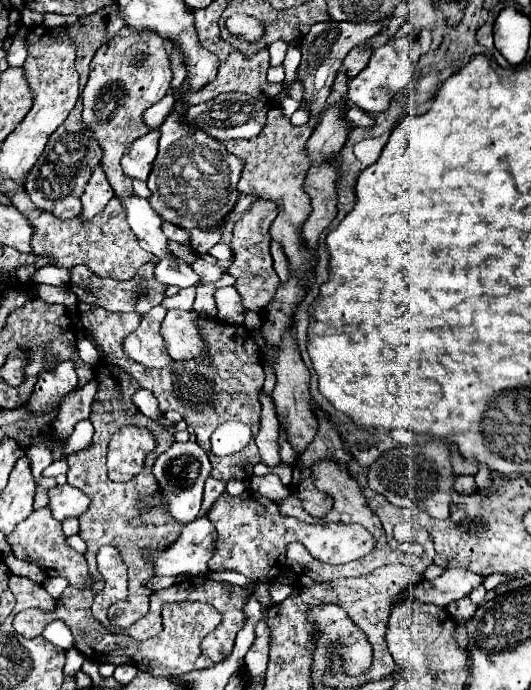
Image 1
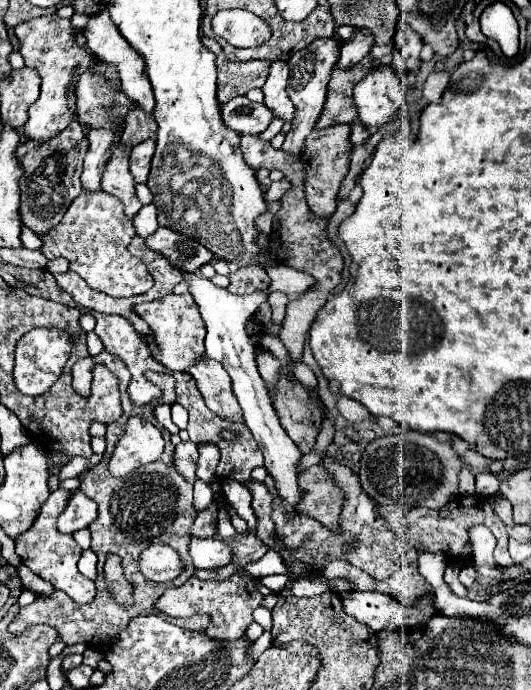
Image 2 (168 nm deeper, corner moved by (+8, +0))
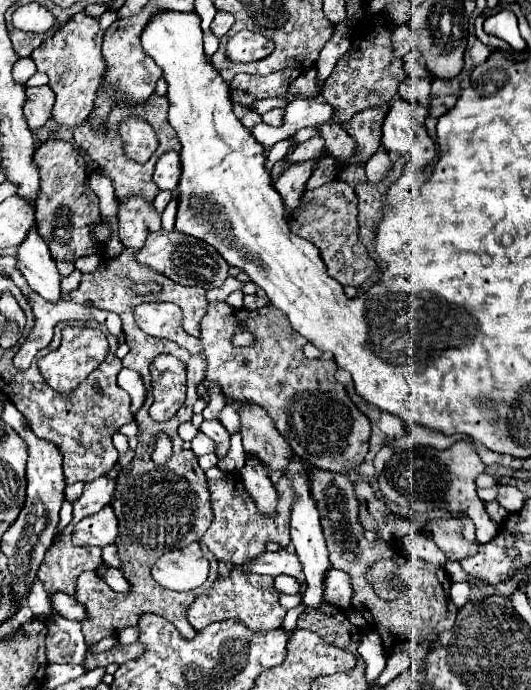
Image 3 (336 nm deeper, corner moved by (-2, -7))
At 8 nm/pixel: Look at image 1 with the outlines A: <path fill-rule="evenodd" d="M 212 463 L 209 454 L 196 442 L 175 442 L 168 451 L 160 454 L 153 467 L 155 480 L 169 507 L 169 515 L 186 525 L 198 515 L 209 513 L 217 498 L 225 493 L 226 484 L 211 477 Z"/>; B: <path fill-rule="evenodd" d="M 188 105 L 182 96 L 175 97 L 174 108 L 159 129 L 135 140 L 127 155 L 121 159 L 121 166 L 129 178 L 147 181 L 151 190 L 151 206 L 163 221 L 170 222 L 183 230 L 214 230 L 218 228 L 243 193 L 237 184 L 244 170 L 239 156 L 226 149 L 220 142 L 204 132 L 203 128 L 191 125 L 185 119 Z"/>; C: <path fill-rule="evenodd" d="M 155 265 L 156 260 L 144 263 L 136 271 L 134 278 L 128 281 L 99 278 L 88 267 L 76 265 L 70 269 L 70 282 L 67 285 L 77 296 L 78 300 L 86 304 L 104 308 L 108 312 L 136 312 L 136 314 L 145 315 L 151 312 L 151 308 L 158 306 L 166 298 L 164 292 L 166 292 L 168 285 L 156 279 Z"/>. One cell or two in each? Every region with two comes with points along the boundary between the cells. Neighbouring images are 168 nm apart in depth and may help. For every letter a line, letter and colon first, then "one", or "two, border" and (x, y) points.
A: two, border (210, 477), (205, 481), (202, 488), (200, 513)
B: two, border (159, 129), (158, 148), (147, 180)
C: one

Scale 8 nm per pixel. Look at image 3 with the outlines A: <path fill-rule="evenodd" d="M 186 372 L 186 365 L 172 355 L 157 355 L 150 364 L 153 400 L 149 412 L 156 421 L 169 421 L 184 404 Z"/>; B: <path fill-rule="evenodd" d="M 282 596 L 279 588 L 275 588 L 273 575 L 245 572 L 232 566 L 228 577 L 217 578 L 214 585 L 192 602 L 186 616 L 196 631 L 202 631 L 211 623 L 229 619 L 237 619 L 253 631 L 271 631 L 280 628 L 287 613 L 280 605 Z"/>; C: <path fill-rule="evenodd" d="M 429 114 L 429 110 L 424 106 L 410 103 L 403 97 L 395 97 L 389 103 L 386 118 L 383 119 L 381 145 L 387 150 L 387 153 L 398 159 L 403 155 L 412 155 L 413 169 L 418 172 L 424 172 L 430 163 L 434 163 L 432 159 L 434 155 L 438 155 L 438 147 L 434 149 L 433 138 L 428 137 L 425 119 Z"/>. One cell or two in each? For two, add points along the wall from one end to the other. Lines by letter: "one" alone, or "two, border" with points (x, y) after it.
A: one
B: one
C: one

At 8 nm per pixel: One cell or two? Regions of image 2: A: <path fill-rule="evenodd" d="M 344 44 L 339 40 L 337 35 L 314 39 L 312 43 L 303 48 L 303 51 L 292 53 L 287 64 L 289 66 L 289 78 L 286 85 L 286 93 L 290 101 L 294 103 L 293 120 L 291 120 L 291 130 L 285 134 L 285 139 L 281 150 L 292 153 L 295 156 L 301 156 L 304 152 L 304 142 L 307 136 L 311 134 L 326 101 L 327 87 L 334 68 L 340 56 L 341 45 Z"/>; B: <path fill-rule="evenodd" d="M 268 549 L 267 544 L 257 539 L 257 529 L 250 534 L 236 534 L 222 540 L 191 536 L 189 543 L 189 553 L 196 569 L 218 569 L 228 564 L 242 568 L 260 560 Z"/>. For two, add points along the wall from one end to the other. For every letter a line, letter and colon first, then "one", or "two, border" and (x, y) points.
A: one
B: two, border (220, 542), (224, 542), (230, 548), (231, 563)

